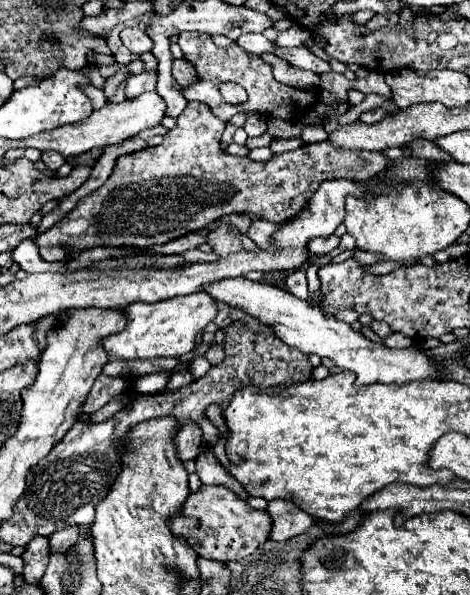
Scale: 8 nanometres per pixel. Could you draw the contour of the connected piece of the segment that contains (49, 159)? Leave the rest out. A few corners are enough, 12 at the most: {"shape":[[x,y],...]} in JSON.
{"shape":[[43,152],[41,160],[51,170],[65,162],[57,152]]}

